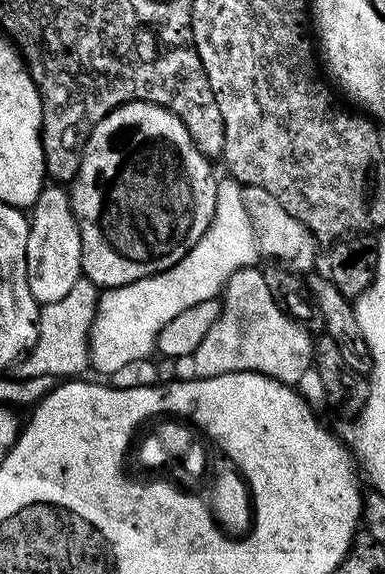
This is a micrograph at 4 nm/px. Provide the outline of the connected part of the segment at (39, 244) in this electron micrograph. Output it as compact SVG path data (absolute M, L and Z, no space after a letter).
M46 186L31 207L27 236L27 280L30 293L44 305L62 300L81 279L81 236L73 216L69 193L56 186Z

